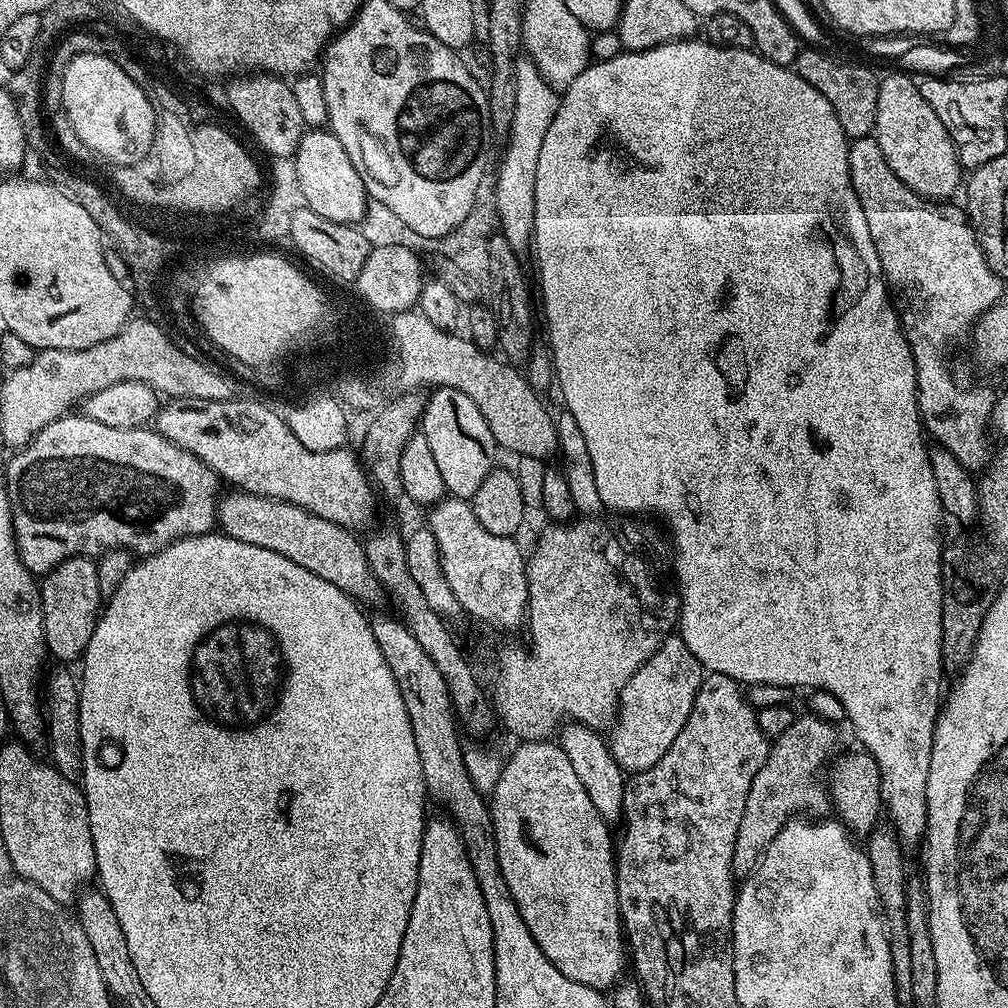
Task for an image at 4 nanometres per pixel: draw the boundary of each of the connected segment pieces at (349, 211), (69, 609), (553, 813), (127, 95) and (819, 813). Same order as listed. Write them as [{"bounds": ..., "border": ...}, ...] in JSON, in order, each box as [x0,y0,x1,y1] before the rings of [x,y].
[{"bounds":[294,130,370,225],"border":[[[308,130],[298,142],[294,161],[297,168],[295,185],[300,188],[305,205],[330,222],[359,225],[363,221],[370,197],[358,170],[350,162],[350,154],[342,150],[342,142],[330,130]]]},{"bounds":[40,556,102,661],"border":[[[71,556],[47,573],[40,584],[44,646],[60,660],[79,661],[94,634],[94,626],[102,611],[96,565],[97,561],[91,556]]]},{"bounds":[489,740,626,990],"border":[[[552,740],[521,741],[518,748],[507,758],[499,775],[498,783],[490,793],[489,812],[495,828],[495,841],[498,844],[498,866],[502,866],[502,878],[506,878],[506,886],[510,886],[510,894],[514,894],[514,902],[518,902],[518,914],[522,914],[522,922],[526,922],[526,930],[538,942],[542,954],[554,962],[566,978],[574,982],[582,982],[582,986],[590,986],[601,990],[613,987],[625,975],[624,960],[626,964],[626,937],[624,925],[620,919],[620,903],[618,902],[618,886],[616,885],[616,857],[614,840],[610,836],[611,827],[596,810],[586,788],[577,777],[569,759],[559,743]]]},{"bounds":[60,50,156,162],"border":[[[89,50],[78,53],[76,57],[66,66],[64,77],[60,79],[60,103],[62,112],[68,115],[68,124],[72,127],[74,135],[80,139],[79,143],[91,148],[100,148],[103,156],[112,156],[112,160],[117,162],[131,162],[148,148],[148,140],[152,140],[152,126],[156,122],[156,112],[147,101],[146,94],[143,93],[134,78],[122,70],[112,57],[101,54],[96,50]]]},{"bounds":[732,714,836,878],"border":[[[811,714],[797,715],[790,726],[780,736],[771,741],[766,762],[762,762],[762,770],[754,774],[754,782],[750,786],[750,794],[746,794],[746,810],[742,814],[742,826],[738,826],[738,838],[734,844],[734,862],[732,863],[733,875],[743,878],[752,872],[761,856],[764,855],[766,846],[780,833],[783,824],[797,815],[796,807],[799,804],[808,804],[808,808],[817,817],[824,818],[830,812],[830,792],[820,781],[820,775],[825,775],[828,756],[835,757],[836,752],[836,728],[831,720],[824,720],[821,716]]]}]

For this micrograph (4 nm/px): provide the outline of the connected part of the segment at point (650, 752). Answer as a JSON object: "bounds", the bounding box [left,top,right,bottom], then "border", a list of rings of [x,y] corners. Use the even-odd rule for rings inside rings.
{"bounds":[610,634,705,773],"border":[[[672,634],[660,641],[654,655],[626,682],[620,695],[618,719],[610,729],[612,756],[625,773],[650,770],[650,766],[670,750],[674,738],[678,738],[682,726],[686,726],[686,718],[690,718],[696,692],[705,675],[698,658],[690,654],[690,646],[686,646],[678,634]]]}

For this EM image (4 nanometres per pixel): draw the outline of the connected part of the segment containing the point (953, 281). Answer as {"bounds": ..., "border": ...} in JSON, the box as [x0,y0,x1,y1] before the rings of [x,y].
{"bounds":[848,135,1005,470],"border":[[[875,135],[851,141],[848,161],[850,182],[854,186],[854,194],[858,194],[858,202],[862,202],[862,214],[866,214],[866,222],[870,225],[870,238],[874,238],[874,250],[878,250],[884,284],[888,287],[896,317],[904,329],[904,337],[908,340],[916,363],[916,400],[920,404],[924,431],[931,439],[932,436],[936,439],[935,443],[939,447],[954,454],[962,467],[969,470],[983,469],[990,460],[988,431],[994,392],[988,388],[963,388],[952,373],[952,351],[964,335],[967,337],[973,331],[973,325],[979,317],[1005,295],[1005,281],[984,257],[967,211],[961,205],[959,208],[952,204],[956,202],[925,200],[910,190],[910,186],[906,186],[906,182],[902,182],[902,178],[890,170],[890,162],[886,162],[886,154],[882,154],[882,146],[878,146]]]}

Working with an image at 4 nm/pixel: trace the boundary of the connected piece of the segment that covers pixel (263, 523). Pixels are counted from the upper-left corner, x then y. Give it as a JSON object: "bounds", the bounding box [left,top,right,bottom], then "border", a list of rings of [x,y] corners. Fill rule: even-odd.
{"bounds":[216,491,382,602],"border":[[[228,491],[216,502],[216,522],[223,535],[238,538],[238,542],[274,550],[290,558],[290,562],[298,562],[298,566],[310,570],[310,574],[326,578],[326,582],[338,586],[338,590],[357,602],[376,600],[382,595],[382,587],[367,564],[361,537],[356,537],[359,535],[353,529],[318,518],[318,514],[285,500],[255,496],[253,492]]]}

